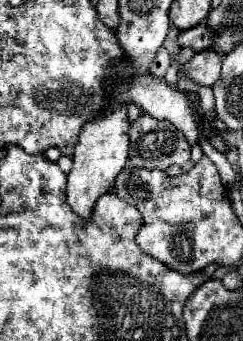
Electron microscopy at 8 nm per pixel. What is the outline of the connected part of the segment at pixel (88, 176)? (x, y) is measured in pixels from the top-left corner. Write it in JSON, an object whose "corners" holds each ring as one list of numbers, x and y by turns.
{"corners":[[122,105,114,111,106,111,96,123,88,123,80,133,72,159,74,165,68,173,66,201,72,211,86,221,90,219,98,197,112,191,116,175,120,173,120,169,124,169,128,161,128,125,130,123,126,119,126,105]]}

